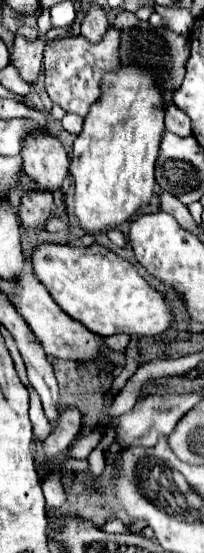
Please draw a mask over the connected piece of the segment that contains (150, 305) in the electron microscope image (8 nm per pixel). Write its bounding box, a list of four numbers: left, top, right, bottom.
[34,244,174,336]

